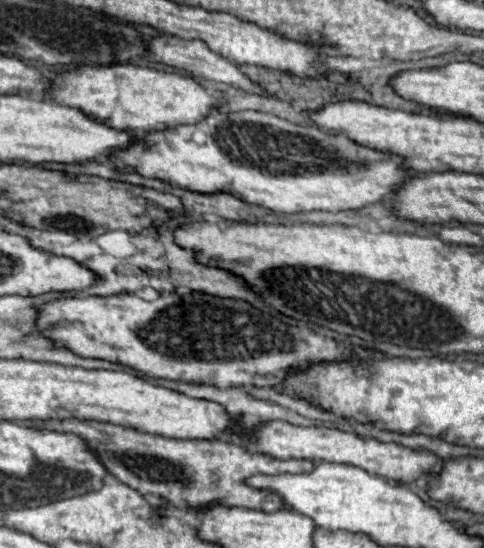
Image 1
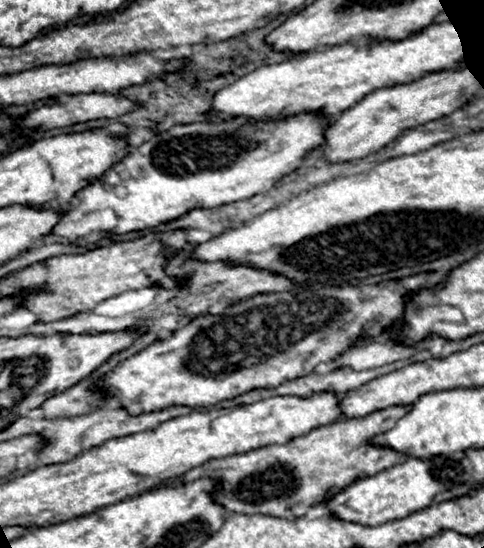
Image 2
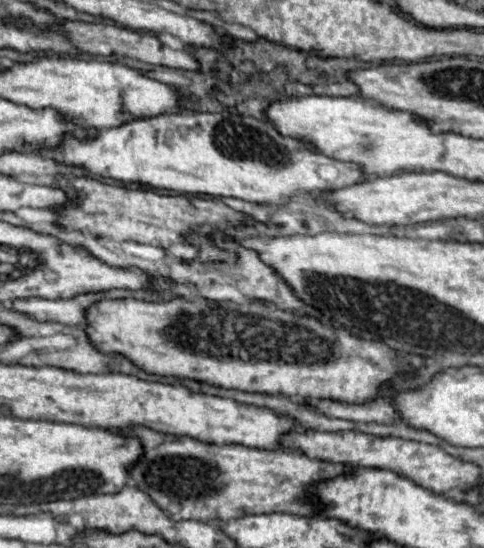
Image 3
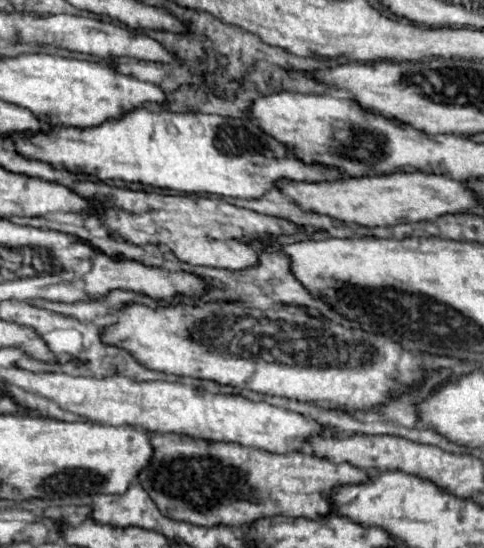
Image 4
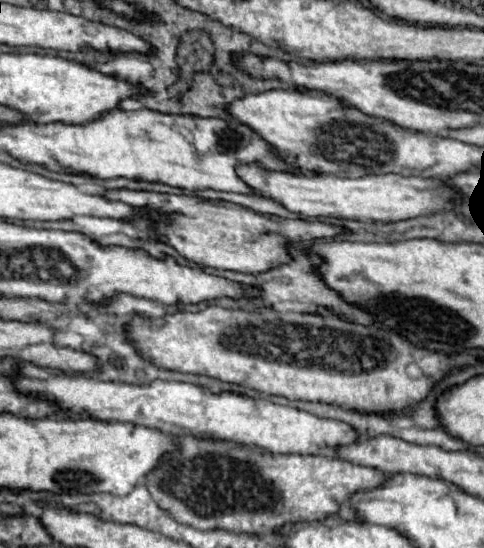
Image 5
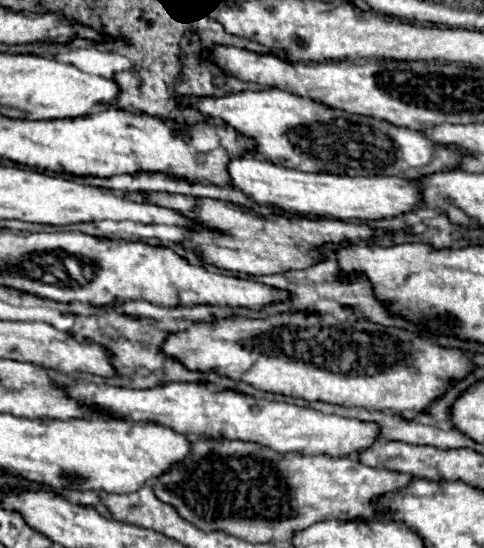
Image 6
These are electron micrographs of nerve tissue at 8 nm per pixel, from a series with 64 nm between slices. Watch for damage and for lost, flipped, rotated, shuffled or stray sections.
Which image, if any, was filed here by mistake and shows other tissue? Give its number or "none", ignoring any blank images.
none

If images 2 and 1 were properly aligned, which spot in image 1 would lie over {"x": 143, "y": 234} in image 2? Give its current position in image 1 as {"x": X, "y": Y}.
{"x": 172, "y": 194}

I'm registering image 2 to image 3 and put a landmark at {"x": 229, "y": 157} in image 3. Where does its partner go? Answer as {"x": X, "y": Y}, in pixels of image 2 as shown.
{"x": 178, "y": 176}

